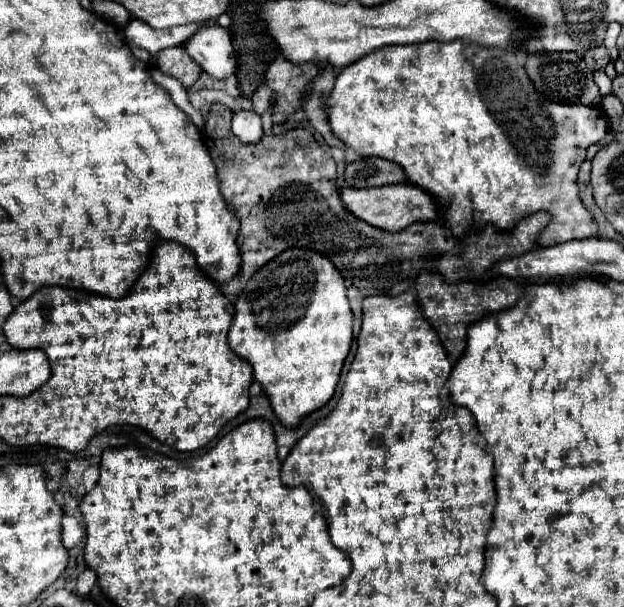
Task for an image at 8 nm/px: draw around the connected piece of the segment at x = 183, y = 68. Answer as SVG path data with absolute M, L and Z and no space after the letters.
M172 46L172 48L160 50L156 54L154 62L164 74L180 80L186 88L192 86L202 72L202 68L198 68L198 64L194 64L194 60L188 56L188 52L182 46Z

